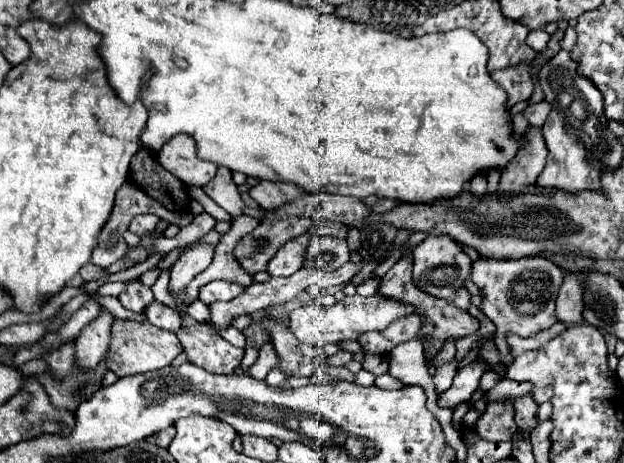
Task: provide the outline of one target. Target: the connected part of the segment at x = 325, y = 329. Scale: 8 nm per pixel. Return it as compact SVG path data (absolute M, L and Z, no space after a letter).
M375 293L371 297L361 297L361 295L353 295L353 297L343 297L341 301L337 301L331 307L323 307L323 305L303 305L299 309L291 311L291 331L293 335L303 341L303 343L311 343L315 347L323 347L327 343L339 343L339 341L355 341L359 339L363 333L369 331L385 331L393 321L401 319L401 317L409 317L415 313L413 305L407 305L403 301L385 297L381 293Z

